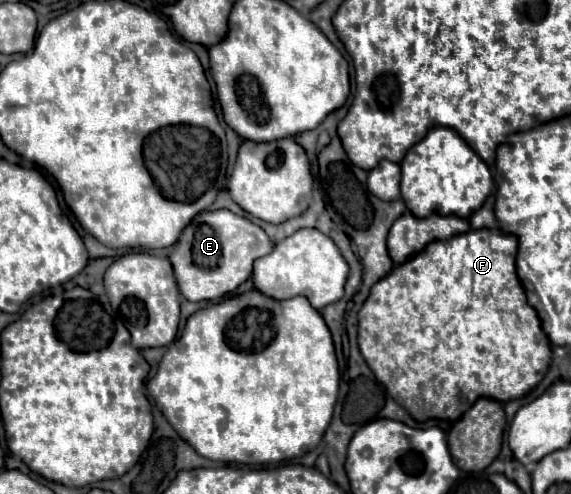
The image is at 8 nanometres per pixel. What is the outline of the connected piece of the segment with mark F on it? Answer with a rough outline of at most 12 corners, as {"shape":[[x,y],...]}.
{"shape":[[517,238],[425,246],[359,310],[419,422],[535,388],[551,344]]}

